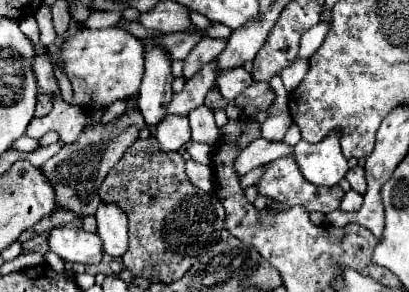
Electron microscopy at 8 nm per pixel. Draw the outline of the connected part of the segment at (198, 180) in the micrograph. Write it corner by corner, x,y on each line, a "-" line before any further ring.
189,159
187,161
187,177
201,191
211,191
213,189
213,169
207,167
207,165
199,165
199,163

